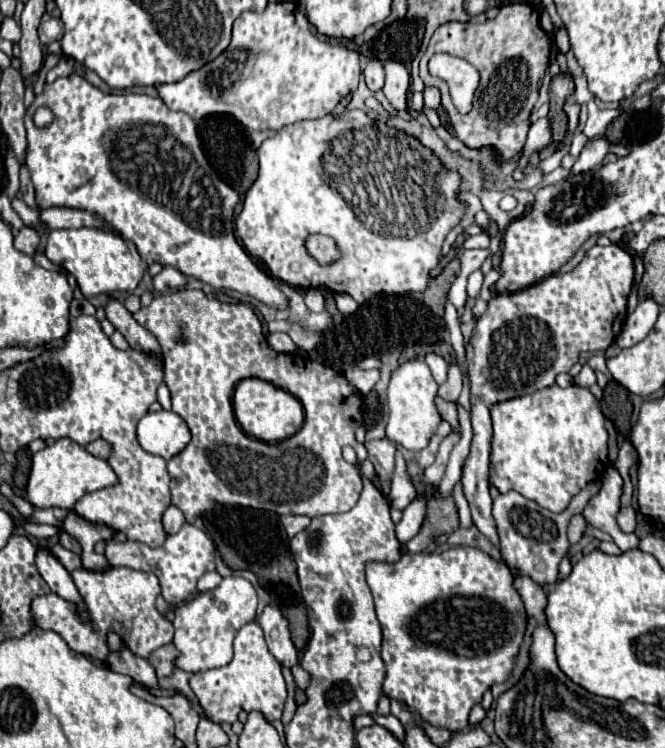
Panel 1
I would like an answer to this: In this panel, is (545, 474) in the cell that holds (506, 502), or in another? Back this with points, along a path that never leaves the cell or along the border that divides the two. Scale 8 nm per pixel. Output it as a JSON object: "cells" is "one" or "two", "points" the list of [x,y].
{"cells":"two","points":[[500,493],[507,493],[507,491],[512,490],[518,491],[523,497],[536,501],[541,507],[553,513],[562,513],[591,481],[600,479]]}

